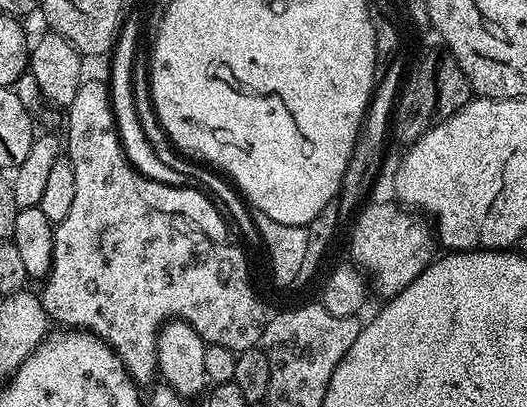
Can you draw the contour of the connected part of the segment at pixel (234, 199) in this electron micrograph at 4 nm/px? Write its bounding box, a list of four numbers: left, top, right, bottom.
[132,47,257,240]

